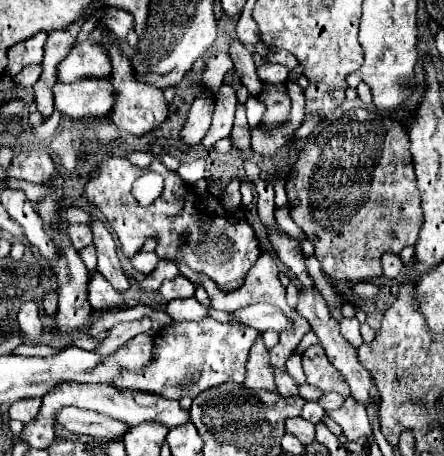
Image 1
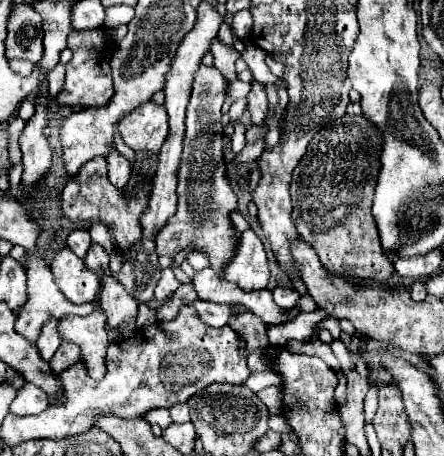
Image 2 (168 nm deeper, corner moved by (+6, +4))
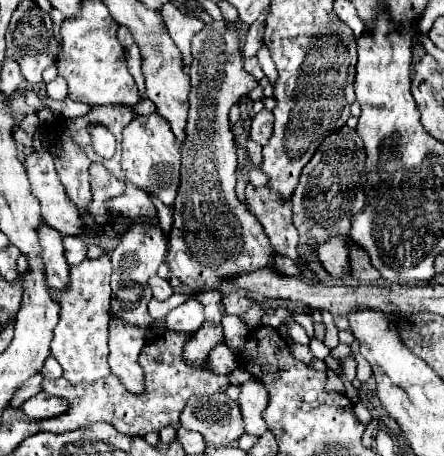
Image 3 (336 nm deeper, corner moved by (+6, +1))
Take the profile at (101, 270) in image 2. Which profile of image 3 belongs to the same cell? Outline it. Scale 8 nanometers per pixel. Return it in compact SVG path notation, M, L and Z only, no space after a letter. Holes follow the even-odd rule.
M102 256L96 260L84 258L82 264L72 266L70 286L66 296L56 298L62 306L60 322L54 328L54 340L50 344L52 356L60 362L64 378L72 384L78 382L96 382L110 374L108 366L108 308L110 308L110 258ZM68 346L68 348L66 348Z

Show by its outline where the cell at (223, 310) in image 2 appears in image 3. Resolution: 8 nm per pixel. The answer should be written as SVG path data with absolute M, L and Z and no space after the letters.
M196 298L186 300L166 316L166 326L176 332L194 332L202 326L204 310Z

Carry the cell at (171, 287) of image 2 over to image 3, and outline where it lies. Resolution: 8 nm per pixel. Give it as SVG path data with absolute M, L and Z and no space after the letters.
M152 278L150 280L150 288L152 288L152 294L154 294L156 300L166 300L174 292L172 286L168 284L168 280L164 280L164 278Z

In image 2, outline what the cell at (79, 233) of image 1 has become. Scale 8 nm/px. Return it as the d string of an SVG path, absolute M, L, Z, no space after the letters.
M76 229L76 231L72 231L72 233L68 235L66 243L68 243L68 247L70 247L78 257L84 259L86 251L90 249L90 233L88 233L88 231L82 231L82 229Z

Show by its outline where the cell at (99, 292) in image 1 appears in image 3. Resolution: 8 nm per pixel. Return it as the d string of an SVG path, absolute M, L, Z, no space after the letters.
M42 224L38 230L40 242L42 242L42 258L46 266L46 282L56 288L64 290L68 286L70 278L70 264L64 258L64 246L62 246L62 236L58 230Z

